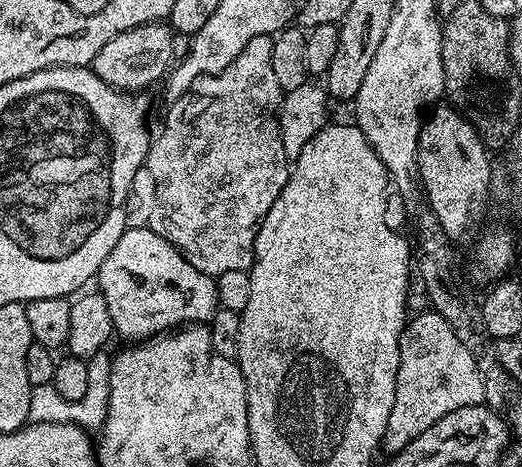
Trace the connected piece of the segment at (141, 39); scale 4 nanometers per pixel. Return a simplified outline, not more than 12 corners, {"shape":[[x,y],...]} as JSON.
{"shape":[[164,21],[125,30],[91,68],[126,93],[160,79],[175,58]]}

